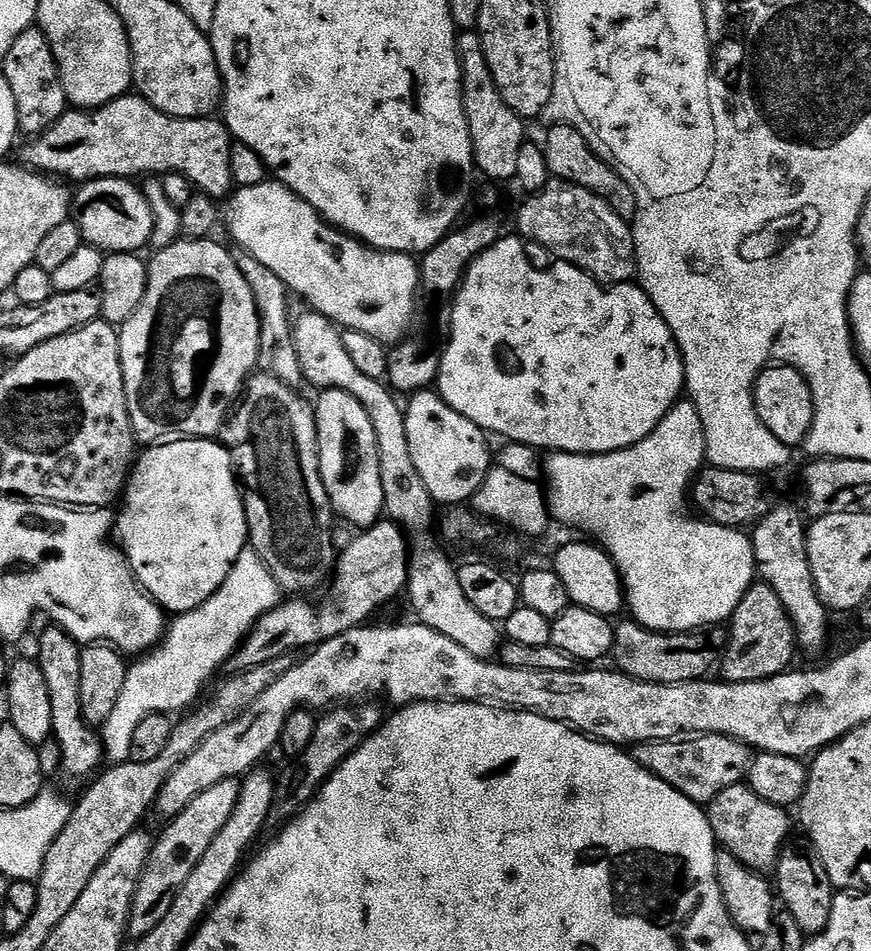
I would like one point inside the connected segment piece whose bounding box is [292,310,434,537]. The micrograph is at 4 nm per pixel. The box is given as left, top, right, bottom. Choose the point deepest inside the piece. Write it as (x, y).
(326, 364)

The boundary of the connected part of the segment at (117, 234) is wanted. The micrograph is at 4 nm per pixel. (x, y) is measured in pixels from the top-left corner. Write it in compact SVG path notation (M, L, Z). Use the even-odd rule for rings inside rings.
M131 179L90 180L74 192L74 219L85 245L99 248L105 254L135 252L148 248L152 242L154 214L143 191Z

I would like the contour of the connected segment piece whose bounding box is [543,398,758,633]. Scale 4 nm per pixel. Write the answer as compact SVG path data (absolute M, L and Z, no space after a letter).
M684 398L672 407L662 418L662 422L642 442L638 442L629 448L623 448L617 452L605 452L602 456L579 456L573 452L553 452L547 457L543 465L543 475L547 478L546 497L548 510L553 521L561 520L564 524L569 524L572 528L581 528L584 532L589 532L591 539L599 547L603 548L616 564L620 571L620 577L624 583L624 594L626 597L626 608L631 619L655 632L695 632L705 626L720 626L731 621L732 615L736 612L736 607L742 602L742 598L752 587L757 579L756 559L752 542L747 531L738 528L727 528L721 524L713 524L711 520L697 518L695 515L687 516L684 513L684 503L687 505L690 500L693 483L700 475L706 464L706 438L702 430L702 418L698 418L698 410L692 405L691 399Z

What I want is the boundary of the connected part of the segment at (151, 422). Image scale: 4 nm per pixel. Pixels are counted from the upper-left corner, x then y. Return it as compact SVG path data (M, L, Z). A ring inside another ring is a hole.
M181 238L177 240L176 243L159 249L159 251L155 253L156 257L151 257L151 259L148 260L148 285L146 286L146 298L142 298L142 306L138 306L138 310L134 310L134 314L119 329L120 357L122 358L122 366L124 367L124 389L126 390L126 402L128 403L128 417L130 418L130 422L132 423L132 429L134 430L136 439L141 445L151 446L157 442L167 441L169 438L215 437L217 433L219 433L220 429L224 427L226 421L229 419L234 405L241 399L242 393L250 377L257 371L258 365L260 363L260 315L258 314L258 310L256 309L254 294L250 294L250 286L246 282L246 278L242 278L242 270L238 270L235 255L233 255L231 251L228 253L222 245L215 244L214 241L215 239L212 238L209 238L207 240L185 240Z

